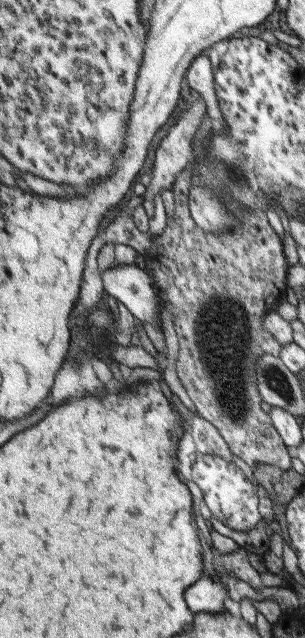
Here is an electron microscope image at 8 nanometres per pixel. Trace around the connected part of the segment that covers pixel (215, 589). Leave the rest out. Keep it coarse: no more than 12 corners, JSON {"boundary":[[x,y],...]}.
{"boundary":[[202,575],[186,591],[192,613],[224,612],[225,585]]}

